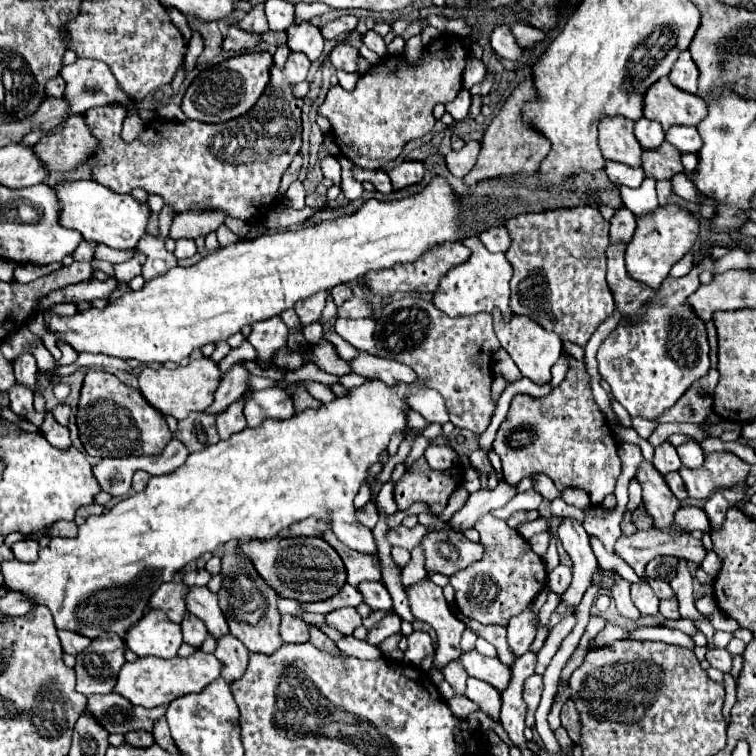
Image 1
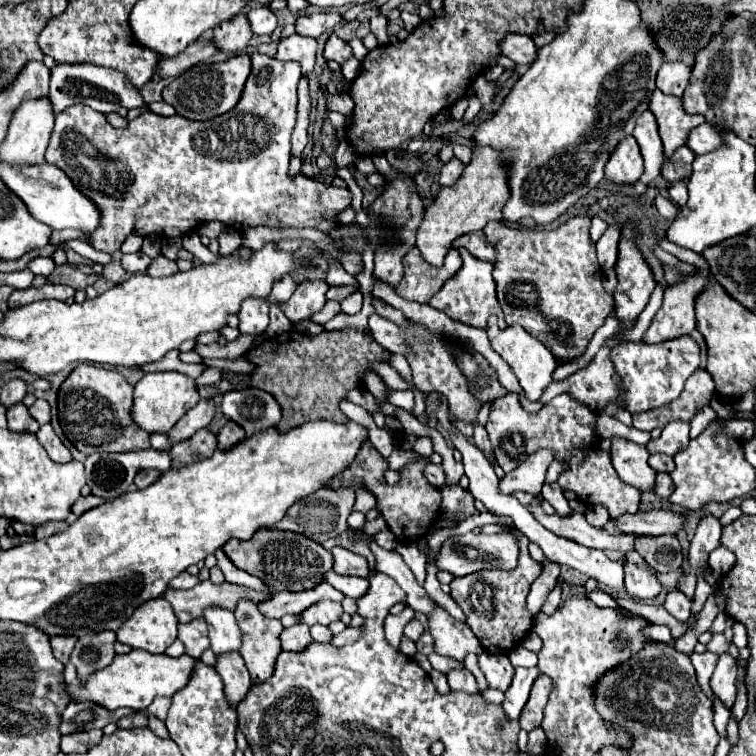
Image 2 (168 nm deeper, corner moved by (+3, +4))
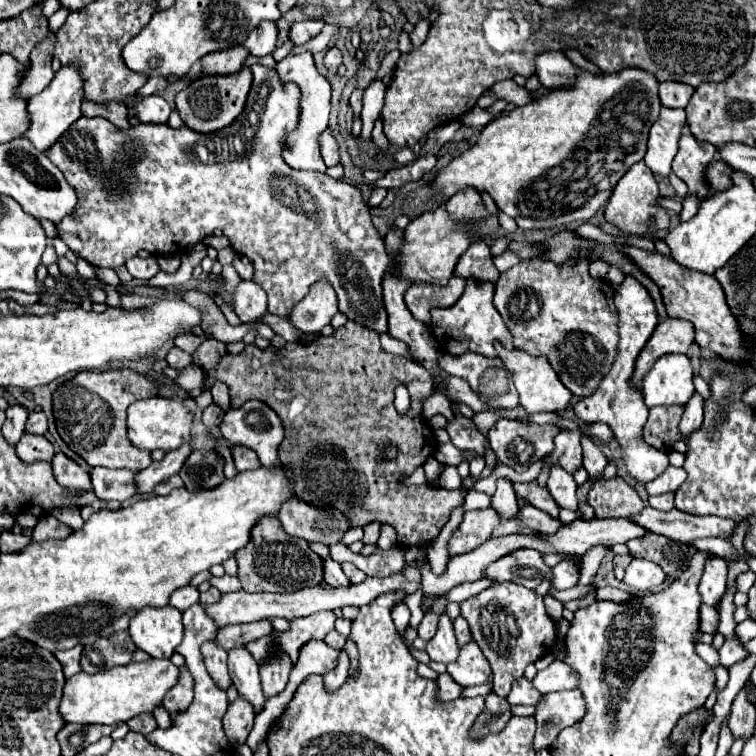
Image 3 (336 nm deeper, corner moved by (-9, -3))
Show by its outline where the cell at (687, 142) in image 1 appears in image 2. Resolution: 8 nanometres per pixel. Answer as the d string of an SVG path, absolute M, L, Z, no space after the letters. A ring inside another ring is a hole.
M702 123L698 125L696 129L692 129L692 133L688 135L688 141L686 145L696 153L696 155L702 155L702 153L708 153L716 147L720 147L720 135L714 133L714 127L708 125L708 123Z

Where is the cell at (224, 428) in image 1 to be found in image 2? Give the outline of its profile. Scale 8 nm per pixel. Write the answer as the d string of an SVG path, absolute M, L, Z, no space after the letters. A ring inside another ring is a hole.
M226 421L226 425L218 431L218 447L230 449L238 441L242 441L242 437L244 437L244 429L234 421Z

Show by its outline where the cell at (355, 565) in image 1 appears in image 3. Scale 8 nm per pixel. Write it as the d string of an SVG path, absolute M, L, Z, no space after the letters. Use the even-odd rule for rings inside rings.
M342 562L342 570L344 570L344 574L348 576L348 580L354 582L354 584L366 580L366 574L364 574L362 570L358 570L358 568L356 568L354 564L350 564L350 562Z

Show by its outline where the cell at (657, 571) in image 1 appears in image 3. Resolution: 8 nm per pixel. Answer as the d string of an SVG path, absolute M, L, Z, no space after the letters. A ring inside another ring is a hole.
M644 534L642 538L628 540L626 546L634 558L652 560L660 564L660 568L670 576L678 576L678 572L684 572L690 560L688 546L684 542L668 540L666 536Z

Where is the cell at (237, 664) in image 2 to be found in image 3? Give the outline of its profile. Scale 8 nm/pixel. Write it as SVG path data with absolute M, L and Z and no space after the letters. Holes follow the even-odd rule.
M238 696L236 702L230 704L222 724L224 724L228 742L236 748L246 742L246 736L250 734L252 724L254 724L254 712L252 712L252 708L248 708L248 702L240 700L240 696Z

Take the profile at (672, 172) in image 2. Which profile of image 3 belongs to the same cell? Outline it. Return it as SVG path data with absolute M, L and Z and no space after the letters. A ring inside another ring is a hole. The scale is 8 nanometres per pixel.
M716 160L712 162L708 168L706 168L706 178L708 178L708 184L714 192L720 192L720 190L726 190L732 186L732 172L734 168L730 164L726 164L724 160Z

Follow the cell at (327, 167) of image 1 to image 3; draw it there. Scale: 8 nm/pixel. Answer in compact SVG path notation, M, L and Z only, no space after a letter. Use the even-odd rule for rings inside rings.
M324 130L318 138L320 144L320 156L324 158L326 166L336 166L340 162L340 154L338 154L338 140L330 134L330 130Z

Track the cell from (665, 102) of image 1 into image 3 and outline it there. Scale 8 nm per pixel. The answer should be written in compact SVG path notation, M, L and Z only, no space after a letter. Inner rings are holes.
M684 126L678 154L672 162L672 172L686 182L688 196L696 196L698 202L712 194L706 180L706 168L712 160L716 160L716 148L710 144L696 144L696 140L692 140L692 132Z

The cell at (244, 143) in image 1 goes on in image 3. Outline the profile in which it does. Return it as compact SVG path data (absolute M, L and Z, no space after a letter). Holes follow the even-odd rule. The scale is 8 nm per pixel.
M254 64L252 68L252 88L248 92L248 100L246 106L242 110L242 114L226 128L210 132L210 134L200 134L200 132L192 132L190 128L182 126L180 130L172 130L170 126L158 126L158 124L138 124L138 126L130 126L128 130L120 130L114 124L110 124L104 118L78 118L62 136L60 140L56 140L48 150L46 156L52 160L54 166L58 166L66 178L66 182L74 188L76 196L78 196L78 204L76 210L72 214L68 214L64 220L60 220L56 224L56 232L58 236L66 242L66 246L78 256L84 258L86 262L90 262L96 268L118 268L122 264L126 264L130 258L134 258L138 254L138 250L146 250L150 254L174 254L176 246L180 250L194 246L200 238L210 236L214 230L222 230L224 236L230 240L234 252L238 252L240 256L246 256L252 260L254 264L254 276L252 282L256 282L258 286L262 286L262 290L268 294L268 312L276 314L276 316L290 316L292 308L306 296L310 284L314 284L316 280L326 280L334 286L336 294L338 294L338 310L342 314L348 316L348 320L366 326L378 334L384 334L388 330L388 322L386 322L386 310L384 310L384 302L382 302L382 278L384 272L388 270L388 252L384 246L384 238L380 236L380 232L372 226L370 220L370 208L366 206L362 194L358 188L354 188L352 184L344 182L344 180L334 180L328 174L316 174L316 172L306 172L306 170L292 170L288 168L288 164L284 164L282 156L280 156L280 148L284 148L284 136L296 128L296 116L298 116L298 102L300 102L300 90L296 90L294 84L282 84L278 74L266 66Z

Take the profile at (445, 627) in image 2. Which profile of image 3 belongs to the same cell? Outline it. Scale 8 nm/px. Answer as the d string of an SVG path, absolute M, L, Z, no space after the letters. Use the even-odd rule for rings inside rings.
M468 642L464 648L460 648L458 660L448 664L448 674L460 686L478 686L486 684L492 672L488 668L488 662L484 660L484 654L480 652L480 648L476 648L476 642Z

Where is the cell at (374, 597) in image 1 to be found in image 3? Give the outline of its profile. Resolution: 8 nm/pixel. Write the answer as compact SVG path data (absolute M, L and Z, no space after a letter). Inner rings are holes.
M322 558L322 568L324 568L324 582L330 586L340 586L340 584L350 584L348 578L344 576L342 568L338 562L332 558Z

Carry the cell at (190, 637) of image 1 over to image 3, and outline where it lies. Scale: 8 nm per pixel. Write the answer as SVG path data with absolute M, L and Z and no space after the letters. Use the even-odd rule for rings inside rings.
M206 642L202 646L202 654L204 654L204 664L208 668L208 674L212 676L216 686L228 690L232 686L232 678L228 674L228 664L226 664L228 654L216 642Z

